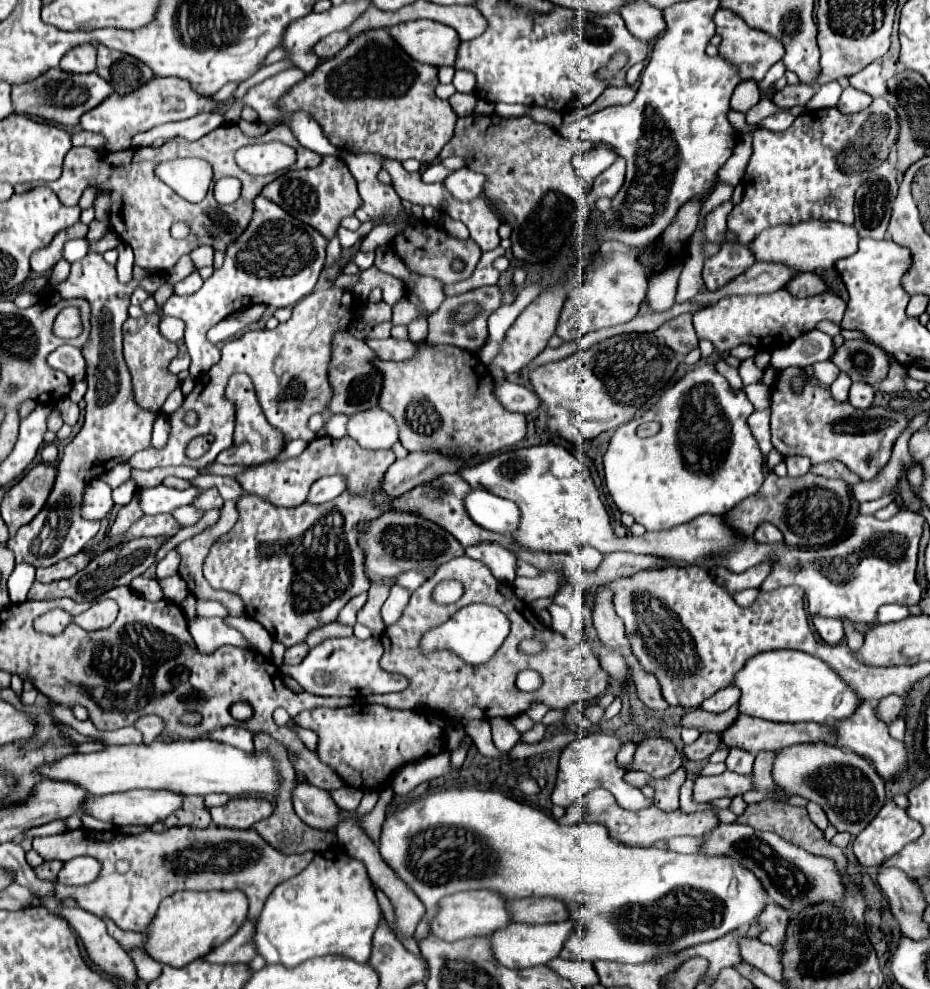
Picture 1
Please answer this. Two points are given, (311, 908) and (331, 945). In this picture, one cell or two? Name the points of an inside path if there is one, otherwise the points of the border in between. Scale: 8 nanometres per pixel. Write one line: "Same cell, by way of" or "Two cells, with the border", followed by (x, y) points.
Same cell, by way of (310, 937), (322, 935)

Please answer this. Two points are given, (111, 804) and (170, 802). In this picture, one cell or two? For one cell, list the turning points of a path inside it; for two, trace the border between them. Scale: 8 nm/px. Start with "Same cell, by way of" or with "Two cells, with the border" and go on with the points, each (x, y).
Same cell, by way of (140, 808)

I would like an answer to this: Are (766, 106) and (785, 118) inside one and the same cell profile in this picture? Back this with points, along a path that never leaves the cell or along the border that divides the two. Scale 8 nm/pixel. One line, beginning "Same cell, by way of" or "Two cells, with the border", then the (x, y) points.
Two cells, with the border (757, 127), (762, 120), (765, 120), (765, 117), (777, 114), (779, 113), (779, 111), (782, 110)

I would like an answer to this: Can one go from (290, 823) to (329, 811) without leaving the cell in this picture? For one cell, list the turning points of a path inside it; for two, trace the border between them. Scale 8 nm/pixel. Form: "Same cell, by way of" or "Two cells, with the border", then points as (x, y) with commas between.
Two cells, with the border (295, 785), (295, 788), (292, 792), (292, 804), (295, 813), (301, 818), (301, 821), (305, 822), (306, 826), (314, 828), (314, 830), (334, 831)

